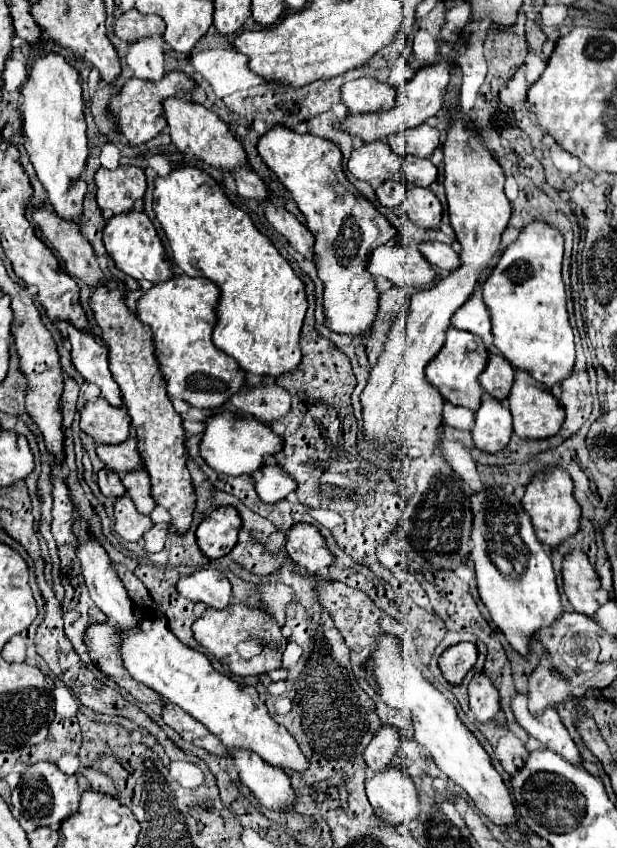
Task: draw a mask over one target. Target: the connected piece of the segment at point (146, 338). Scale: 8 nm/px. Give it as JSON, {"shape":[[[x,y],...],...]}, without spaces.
{"shape":[[[112,279],[110,283],[106,283],[106,287],[100,287],[92,293],[90,307],[94,311],[98,327],[102,329],[102,339],[108,343],[110,371],[120,385],[124,407],[128,409],[132,425],[136,425],[138,429],[138,451],[152,479],[152,497],[156,505],[168,509],[172,517],[172,529],[184,535],[192,525],[192,513],[196,509],[196,495],[184,457],[186,433],[180,415],[174,411],[166,395],[166,383],[154,357],[154,345],[150,343],[150,329],[142,325],[136,315],[124,305],[124,301],[120,299],[118,283]]]}

